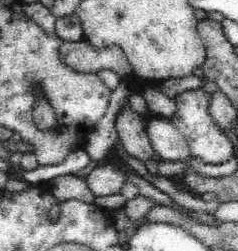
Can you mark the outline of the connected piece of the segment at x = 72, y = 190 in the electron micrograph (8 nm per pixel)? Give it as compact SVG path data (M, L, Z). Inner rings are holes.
M59 175L45 183L45 187L55 195L55 205L67 203L67 201L83 201L83 203L95 203L95 195L89 193L87 179L75 177L75 175Z

